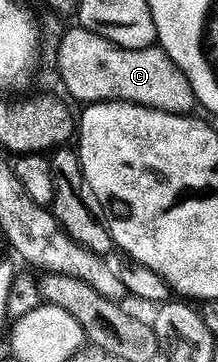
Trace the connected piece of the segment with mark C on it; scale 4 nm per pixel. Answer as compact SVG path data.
M73 25L73 28L62 37L61 44L57 47L57 71L61 74L61 83L69 90L70 97L78 99L81 105L91 103L137 103L141 107L153 107L157 111L170 111L172 115L188 115L194 110L192 107L196 108L198 106L195 93L191 89L191 81L187 81L183 69L179 69L179 65L175 65L175 61L171 61L169 54L160 45L144 47L143 49L123 49L119 45L107 41L107 37L99 37L99 33L91 33L86 27L80 25Z

